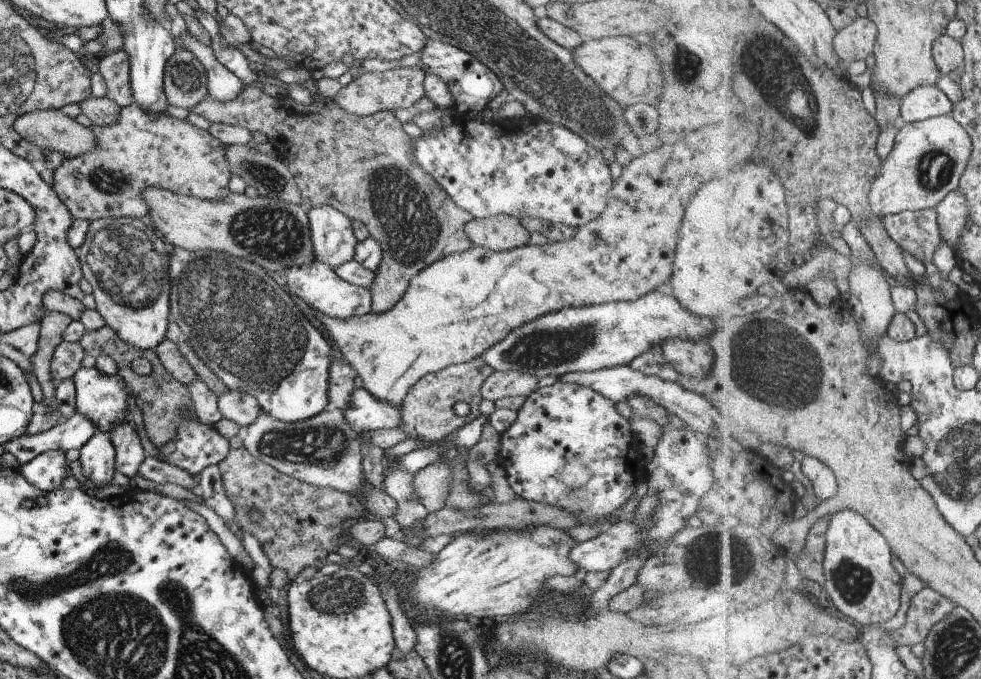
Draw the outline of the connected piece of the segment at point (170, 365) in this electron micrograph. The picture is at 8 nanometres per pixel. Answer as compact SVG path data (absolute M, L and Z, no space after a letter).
M163 338L154 353L157 355L163 368L183 386L189 386L197 376L183 355L177 350L177 345L167 338Z

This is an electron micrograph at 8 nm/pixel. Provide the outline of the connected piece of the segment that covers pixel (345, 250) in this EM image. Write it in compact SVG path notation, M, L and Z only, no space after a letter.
M323 205L310 208L306 217L316 261L334 269L352 259L357 240L352 233L352 222L344 213Z

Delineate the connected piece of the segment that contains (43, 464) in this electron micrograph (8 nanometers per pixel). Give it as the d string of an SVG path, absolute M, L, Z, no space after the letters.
M61 450L42 452L16 470L29 484L45 492L59 489L63 479L69 475Z

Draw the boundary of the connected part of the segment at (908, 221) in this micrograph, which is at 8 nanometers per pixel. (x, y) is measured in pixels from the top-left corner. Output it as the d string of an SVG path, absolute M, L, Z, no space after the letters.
M935 207L889 214L883 218L882 226L901 249L921 263L932 263L944 242Z

